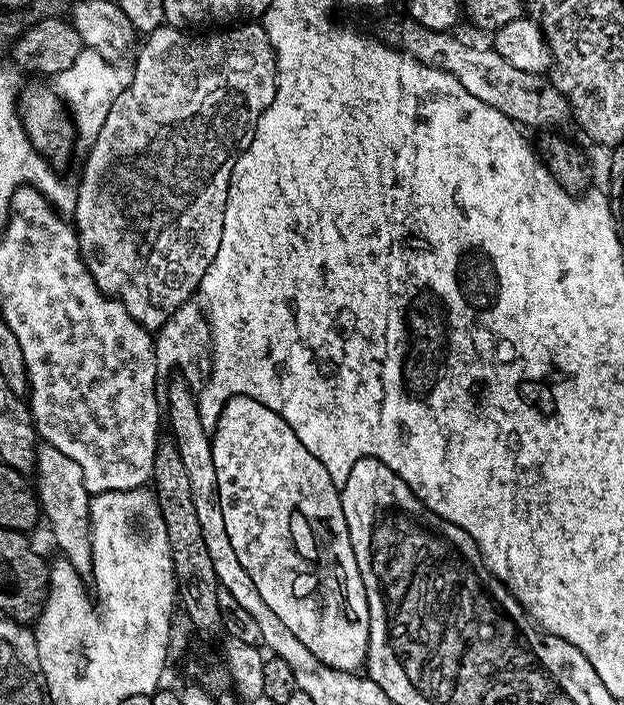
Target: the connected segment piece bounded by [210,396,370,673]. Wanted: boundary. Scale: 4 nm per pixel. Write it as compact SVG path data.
M235 396L224 403L224 408L216 419L214 427L211 429L212 457L214 458L214 474L218 474L218 498L222 502L222 522L226 522L226 535L230 537L230 546L234 546L234 554L238 554L238 562L246 566L246 574L258 586L258 594L266 601L266 606L282 618L286 630L314 654L326 666L337 668L339 671L359 673L365 667L368 659L368 639L370 638L370 610L368 609L368 599L366 590L362 582L362 574L358 562L354 558L352 549L352 534L346 526L344 517L344 501L337 484L332 481L330 474L326 474L326 466L298 442L298 434L288 425L287 421L274 410L270 410L262 402L258 402L249 396Z

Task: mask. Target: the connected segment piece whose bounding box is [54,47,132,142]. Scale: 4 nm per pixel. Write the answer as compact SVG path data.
M85 47L78 58L74 58L74 66L54 77L54 91L66 105L75 135L79 139L81 136L85 142L91 142L98 138L98 130L102 130L102 122L106 122L110 106L114 106L114 98L118 98L118 94L122 94L131 81L132 68L129 65L102 58L102 54Z

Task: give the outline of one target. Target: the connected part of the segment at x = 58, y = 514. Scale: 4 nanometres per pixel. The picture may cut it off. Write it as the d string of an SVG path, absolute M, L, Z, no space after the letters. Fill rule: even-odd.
M41 443L36 450L34 487L40 502L43 519L46 524L48 520L49 526L52 527L52 536L56 539L57 546L68 555L65 556L67 563L72 564L76 573L82 578L91 577L94 569L92 567L92 527L88 521L90 518L90 493L88 493L86 486L82 482L82 469L78 467L78 462L74 462L74 458L66 458L66 454L62 454L62 450L58 450L49 444Z

